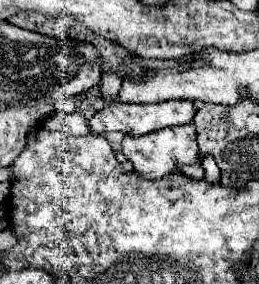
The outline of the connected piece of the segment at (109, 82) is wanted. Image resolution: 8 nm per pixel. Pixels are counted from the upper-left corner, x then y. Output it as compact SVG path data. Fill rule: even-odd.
M104 74L99 84L100 98L106 102L113 101L121 89L122 79L118 74Z

